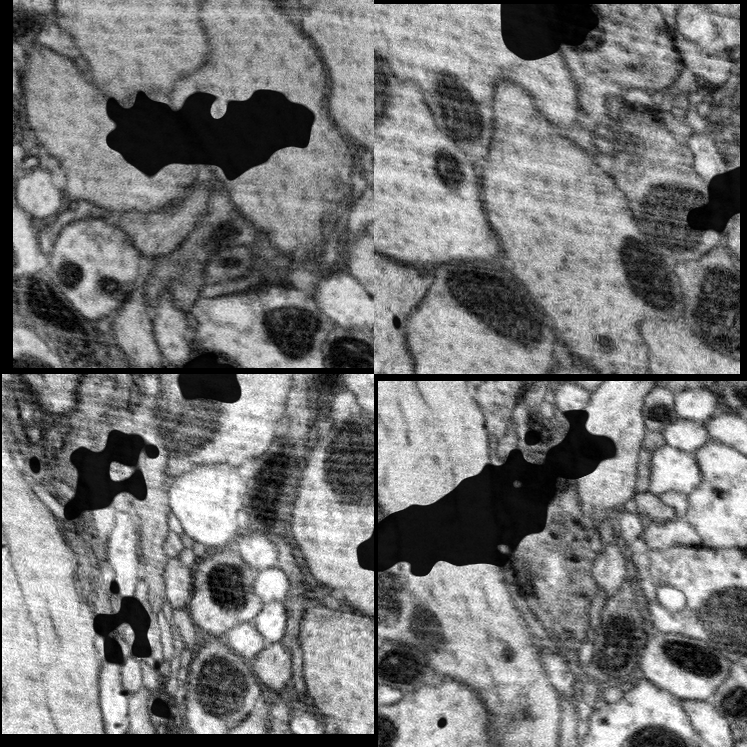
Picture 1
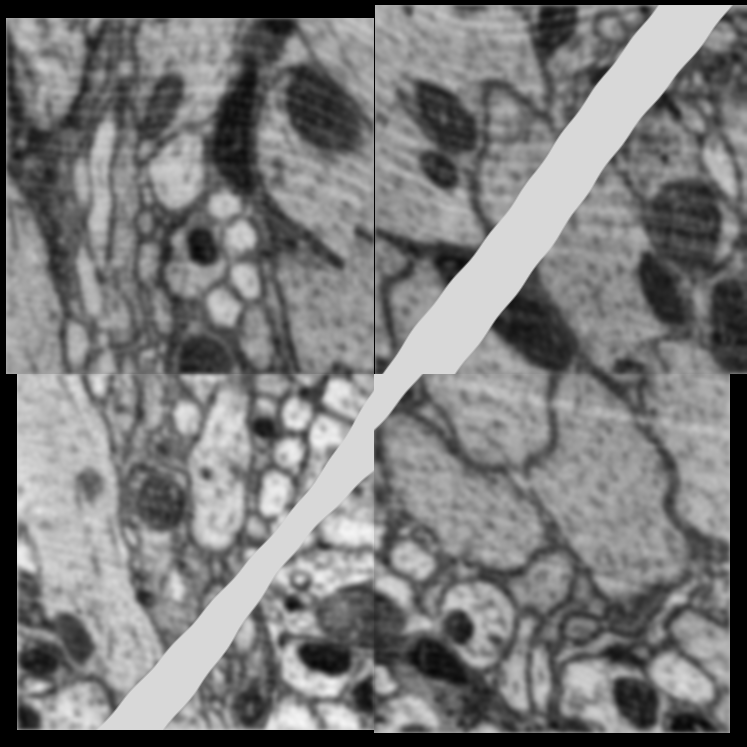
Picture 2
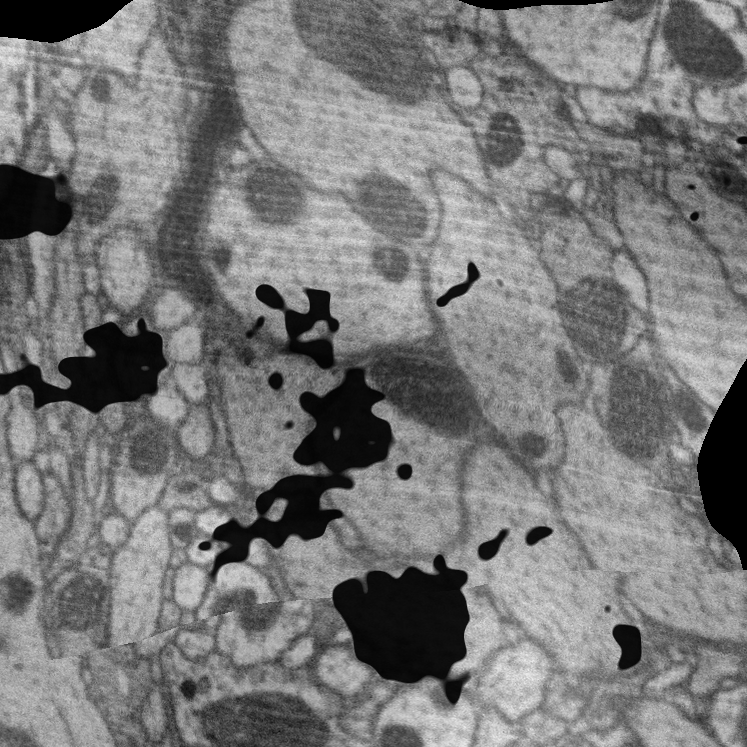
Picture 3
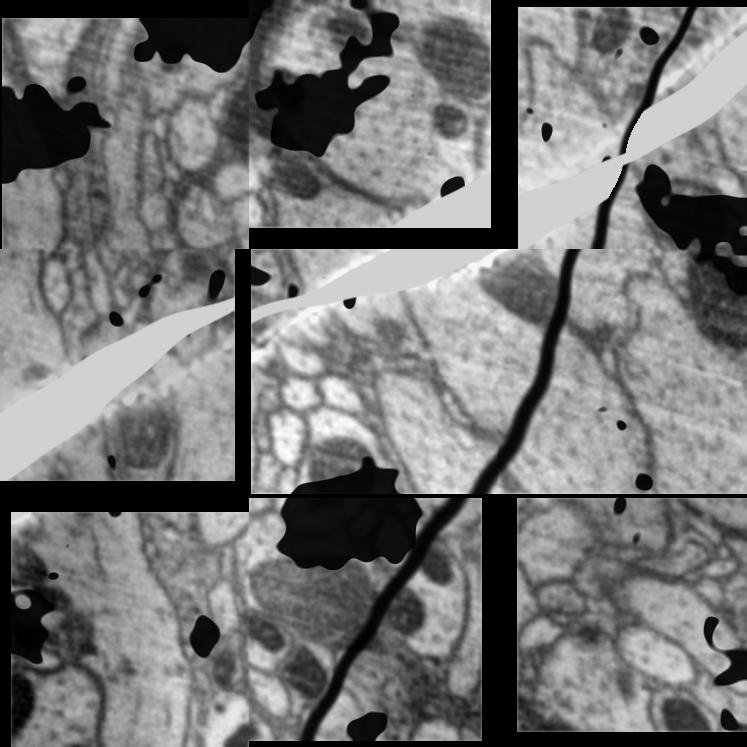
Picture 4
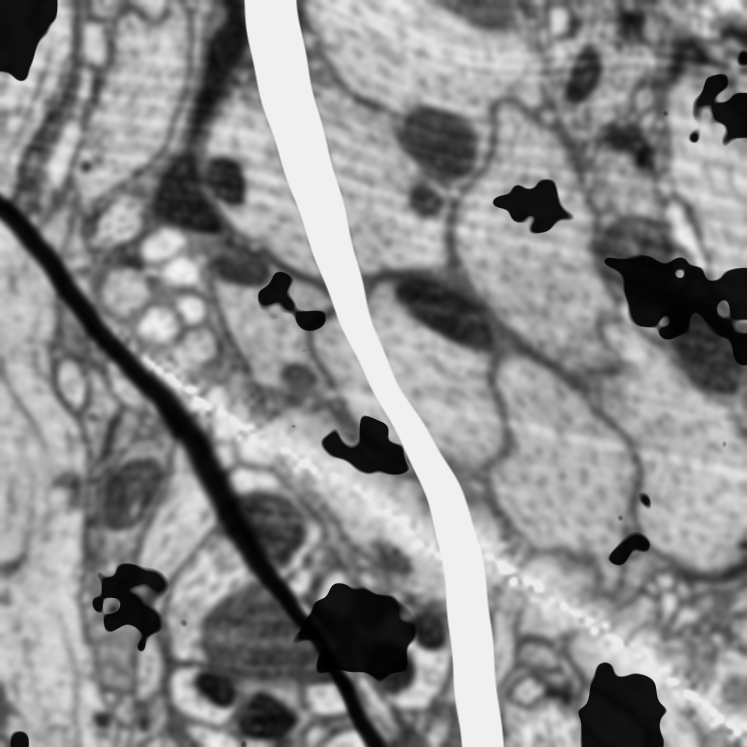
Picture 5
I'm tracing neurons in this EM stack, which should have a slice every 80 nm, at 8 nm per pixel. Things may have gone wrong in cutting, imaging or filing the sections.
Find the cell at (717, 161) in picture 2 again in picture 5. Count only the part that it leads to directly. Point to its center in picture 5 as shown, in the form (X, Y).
(685, 234)

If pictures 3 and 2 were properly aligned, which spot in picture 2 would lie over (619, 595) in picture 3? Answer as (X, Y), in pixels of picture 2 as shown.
(662, 501)

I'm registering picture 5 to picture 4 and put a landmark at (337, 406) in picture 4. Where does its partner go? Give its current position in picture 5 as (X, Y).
(258, 462)

